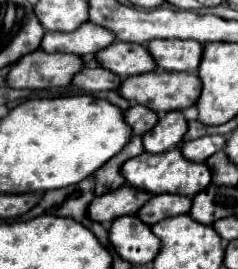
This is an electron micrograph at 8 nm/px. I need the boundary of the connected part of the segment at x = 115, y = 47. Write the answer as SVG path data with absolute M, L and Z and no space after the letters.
M112 42L110 46L98 50L96 60L102 68L112 70L122 78L136 76L140 72L150 72L156 68L156 62L144 46L126 42Z

